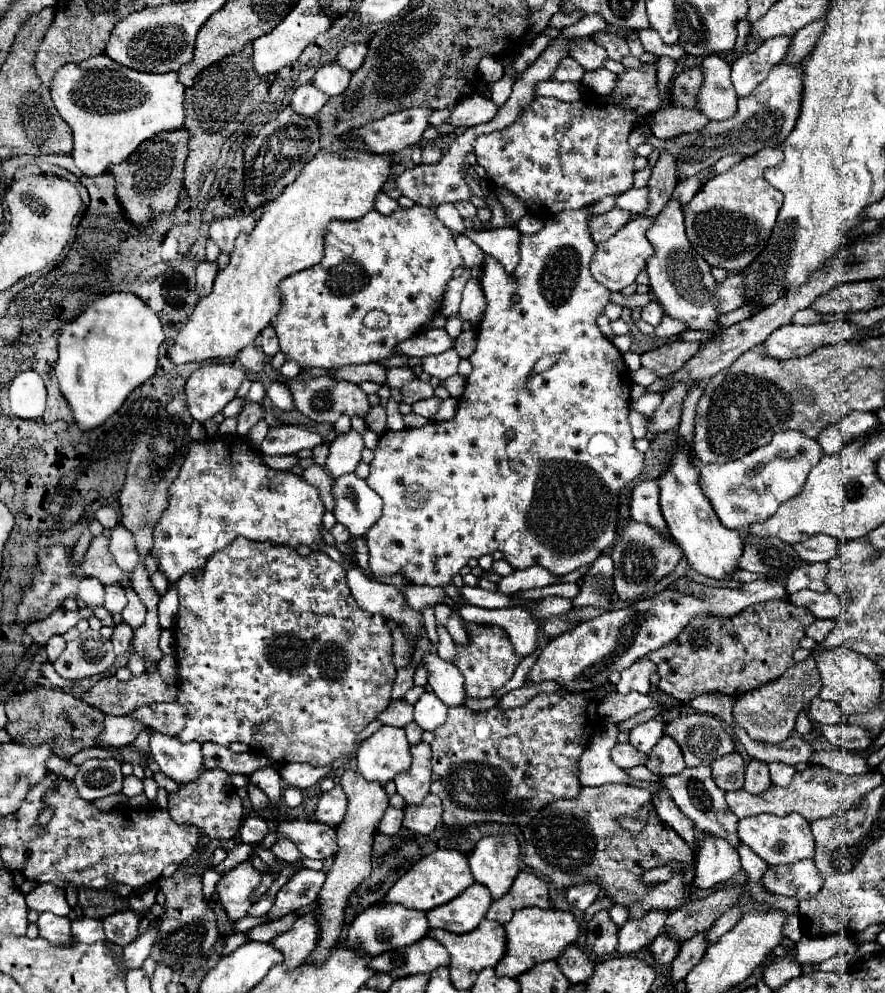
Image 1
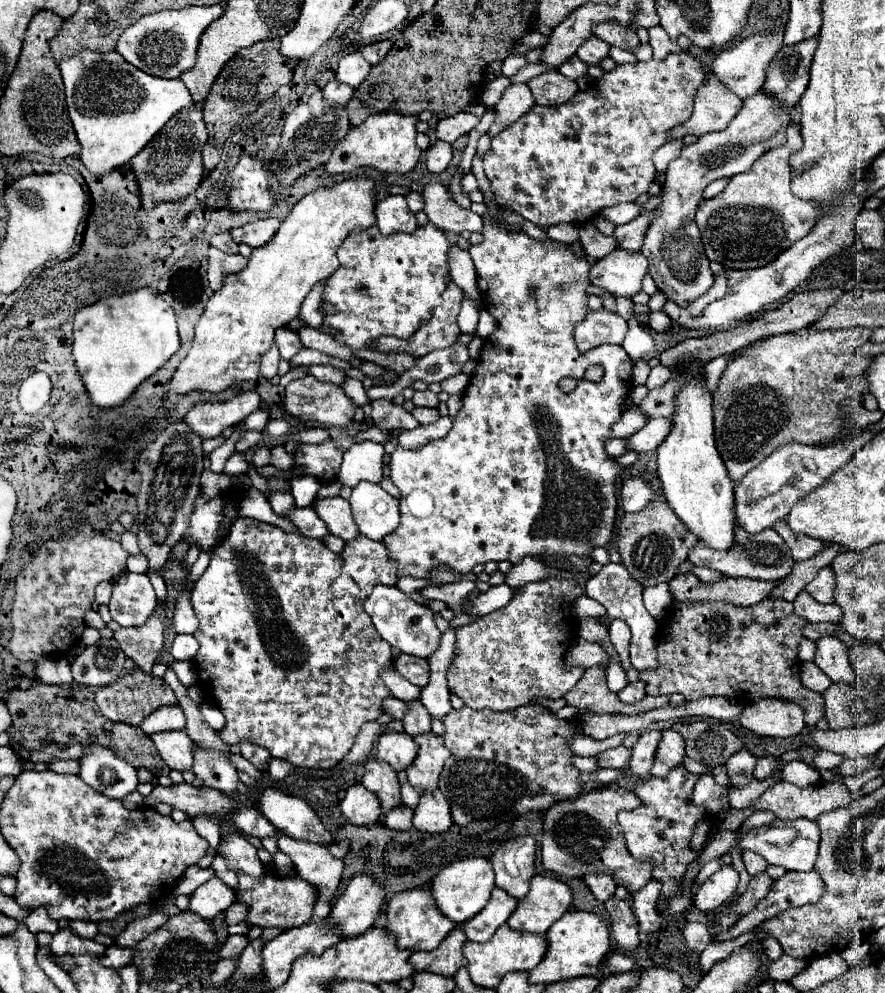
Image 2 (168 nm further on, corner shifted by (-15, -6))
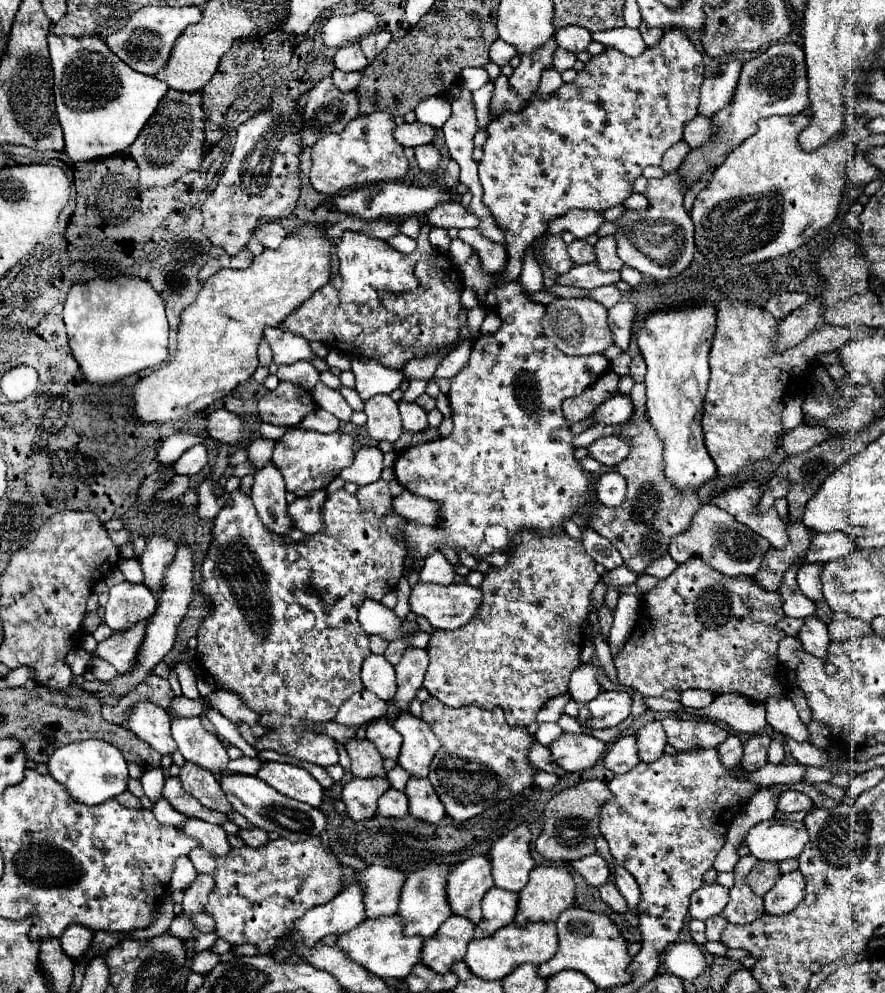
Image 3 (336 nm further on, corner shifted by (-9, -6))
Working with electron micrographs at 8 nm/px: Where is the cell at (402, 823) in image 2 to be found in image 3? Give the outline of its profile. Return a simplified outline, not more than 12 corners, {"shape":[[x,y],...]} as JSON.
{"shape":[[390,788],[378,800],[378,814],[406,816],[408,798]]}

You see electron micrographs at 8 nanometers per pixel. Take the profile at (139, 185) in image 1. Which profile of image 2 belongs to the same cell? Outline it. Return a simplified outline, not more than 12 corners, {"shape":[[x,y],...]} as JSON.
{"shape":[[178,112],[130,160],[146,212],[202,178],[208,130]]}

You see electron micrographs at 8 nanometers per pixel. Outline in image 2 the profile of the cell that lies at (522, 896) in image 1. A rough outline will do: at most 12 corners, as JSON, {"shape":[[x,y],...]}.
{"shape":[[536,874],[508,918],[544,934],[572,908],[572,890]]}

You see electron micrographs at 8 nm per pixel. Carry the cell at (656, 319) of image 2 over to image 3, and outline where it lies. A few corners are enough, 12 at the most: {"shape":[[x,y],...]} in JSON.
{"shape":[[618,302],[608,310],[614,344],[630,344],[636,306]]}

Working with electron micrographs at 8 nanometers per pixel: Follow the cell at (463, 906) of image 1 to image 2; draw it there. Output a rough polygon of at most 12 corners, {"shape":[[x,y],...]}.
{"shape":[[494,888],[488,904],[468,924],[472,942],[488,942],[510,918],[516,898]]}

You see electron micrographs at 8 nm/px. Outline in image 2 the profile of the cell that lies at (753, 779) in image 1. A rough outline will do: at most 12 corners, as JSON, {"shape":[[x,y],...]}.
{"shape":[[774,756],[758,758],[754,778],[768,780],[778,768]]}

